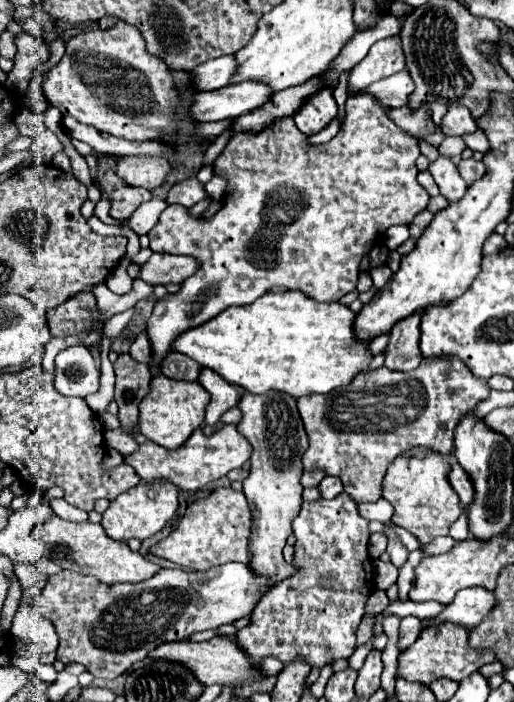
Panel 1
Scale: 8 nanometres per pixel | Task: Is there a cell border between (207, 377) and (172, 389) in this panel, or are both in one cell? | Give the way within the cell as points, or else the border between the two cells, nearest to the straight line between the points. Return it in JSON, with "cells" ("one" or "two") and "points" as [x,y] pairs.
{"cells":"two","points":[[199,382],[211,396],[210,403],[208,404],[205,413],[204,426]]}

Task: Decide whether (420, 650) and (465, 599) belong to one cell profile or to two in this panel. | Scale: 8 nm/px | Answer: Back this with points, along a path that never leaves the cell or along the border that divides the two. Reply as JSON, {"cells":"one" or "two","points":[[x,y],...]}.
{"cells":"two","points":[[423,629],[439,626],[443,623],[450,623],[456,626],[462,626],[462,628],[467,628],[469,631]]}

